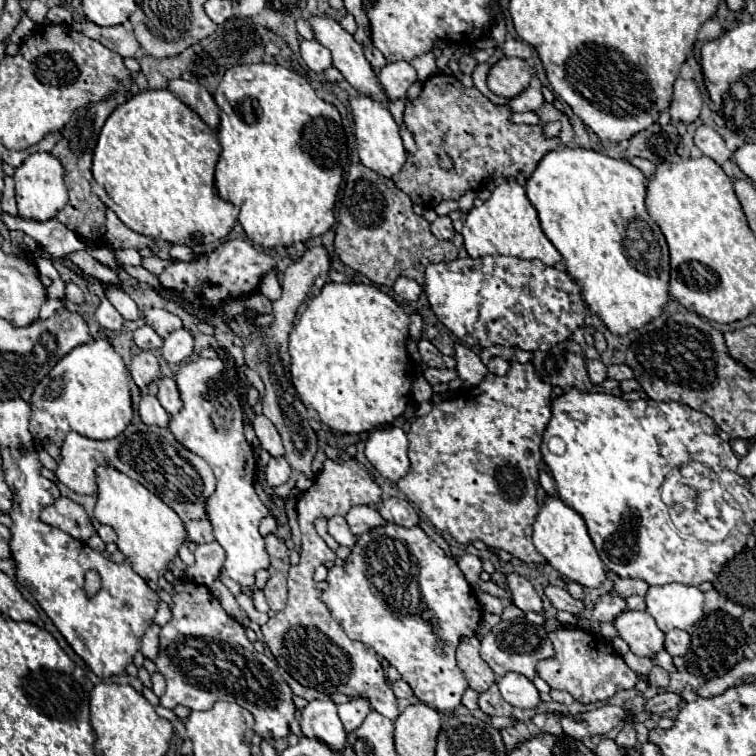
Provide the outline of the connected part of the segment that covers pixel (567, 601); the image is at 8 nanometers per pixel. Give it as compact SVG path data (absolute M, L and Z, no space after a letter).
M545 585L543 587L543 593L545 597L551 601L551 605L559 611L567 611L567 613L573 613L573 615L579 615L581 609L583 609L583 601L577 601L573 599L565 589L557 587L557 585Z

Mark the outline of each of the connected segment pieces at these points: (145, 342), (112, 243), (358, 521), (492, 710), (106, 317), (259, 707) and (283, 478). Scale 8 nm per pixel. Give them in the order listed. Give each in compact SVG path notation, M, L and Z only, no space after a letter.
M143 325L141 329L137 329L133 335L135 335L135 343L137 343L137 347L143 349L143 351L159 349L159 347L163 345L163 339L161 339L151 327L147 327L147 325Z
M105 209L105 217L107 217L107 223L105 223L105 243L111 247L111 249L119 249L119 247L129 247L129 249L143 249L143 247L151 247L153 245L153 239L141 235L141 233L135 233L131 231L129 227L125 227L121 223L121 219L111 211L111 209Z
M357 505L357 507L351 507L351 511L347 513L347 523L353 535L361 535L379 525L385 525L385 519L377 513L377 509L367 505Z
M493 683L487 691L483 691L481 695L479 695L479 709L483 711L483 713L487 713L487 715L505 715L505 717L511 717L511 705L501 697L501 693L499 693L499 689L497 689L497 685Z
M107 299L101 301L101 305L95 311L95 317L105 329L121 329L121 325L123 325L123 317Z
M189 579L175 581L171 599L173 617L167 625L161 627L159 655L155 659L157 671L167 681L167 691L161 697L161 705L167 709L175 709L177 705L185 705L189 709L209 709L219 699L233 701L245 707L255 717L257 735L261 735L263 739L285 739L289 733L289 723L295 719L295 705L293 691L281 677L277 663L255 651L253 643L245 635L245 627L225 613L217 597L213 597L205 585L197 585Z
M271 457L271 461L265 467L265 481L269 487L279 487L287 483L291 475L291 465L287 463L285 457Z

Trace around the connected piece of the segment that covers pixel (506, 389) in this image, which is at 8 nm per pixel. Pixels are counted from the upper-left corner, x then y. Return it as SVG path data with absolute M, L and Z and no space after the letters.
M511 363L505 377L489 373L465 397L441 401L431 413L415 419L409 437L409 473L397 481L399 491L441 531L449 533L459 543L483 541L487 547L509 551L525 563L545 563L531 543L531 525L539 511L535 483L539 477L543 431L551 419L551 385L543 383L531 363Z

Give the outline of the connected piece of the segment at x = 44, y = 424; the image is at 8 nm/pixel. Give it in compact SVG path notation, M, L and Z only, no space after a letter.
M93 339L69 351L31 395L29 431L41 441L63 443L69 431L77 431L89 439L113 439L125 431L133 417L129 395L129 373L123 359L109 341Z

